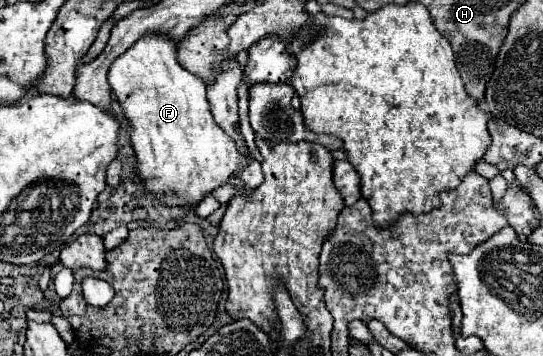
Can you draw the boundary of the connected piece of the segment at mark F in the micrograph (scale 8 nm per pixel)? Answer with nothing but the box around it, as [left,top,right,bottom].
[109,31,247,207]

